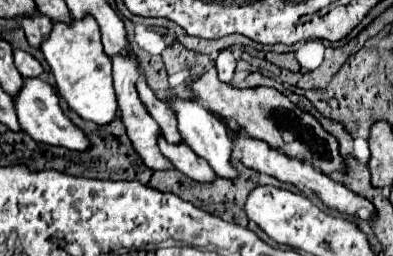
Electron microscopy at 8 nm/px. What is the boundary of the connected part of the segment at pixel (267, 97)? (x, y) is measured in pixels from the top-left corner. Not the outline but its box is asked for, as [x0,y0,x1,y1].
[191,68,347,176]

